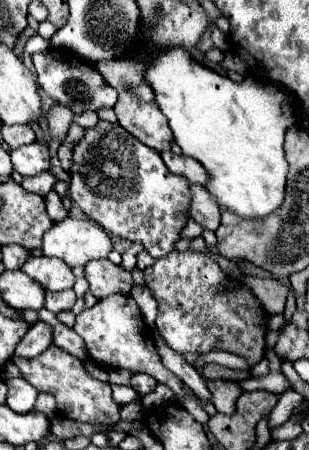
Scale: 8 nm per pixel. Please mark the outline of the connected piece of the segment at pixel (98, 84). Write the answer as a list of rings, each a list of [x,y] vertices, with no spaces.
[[[49,49],[45,53],[33,55],[33,65],[37,69],[37,83],[41,89],[61,105],[71,107],[75,113],[83,111],[97,111],[99,107],[113,107],[117,101],[117,91],[105,83],[93,63],[69,53],[67,49]]]

